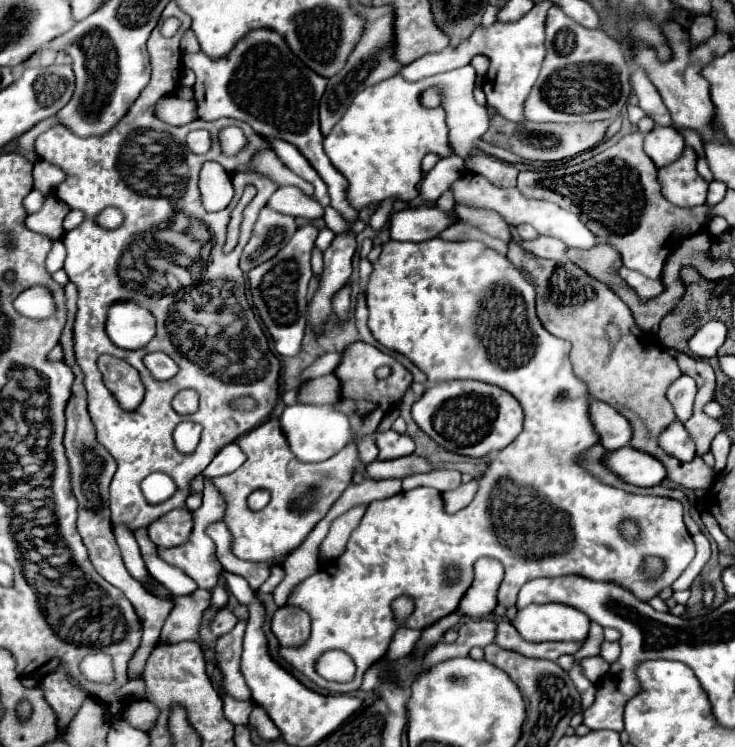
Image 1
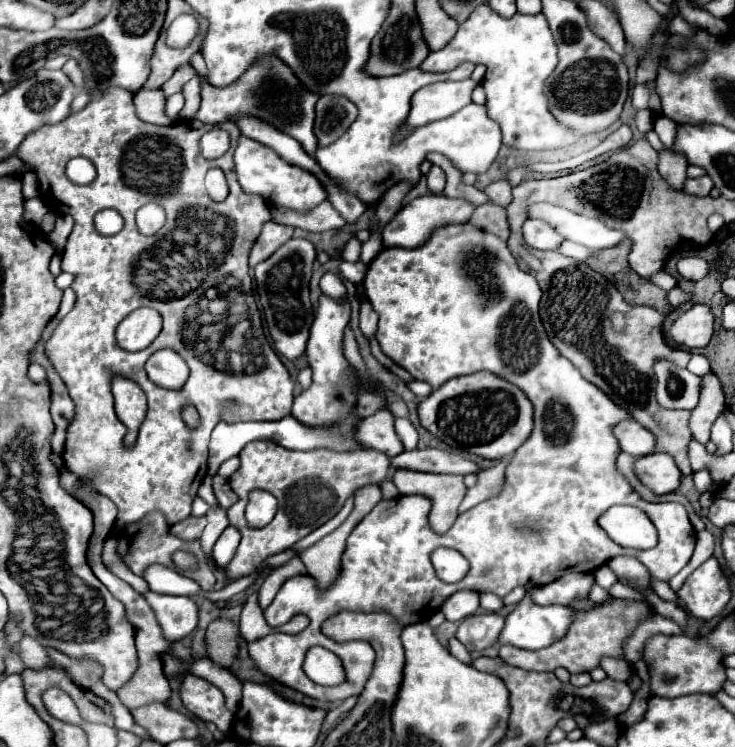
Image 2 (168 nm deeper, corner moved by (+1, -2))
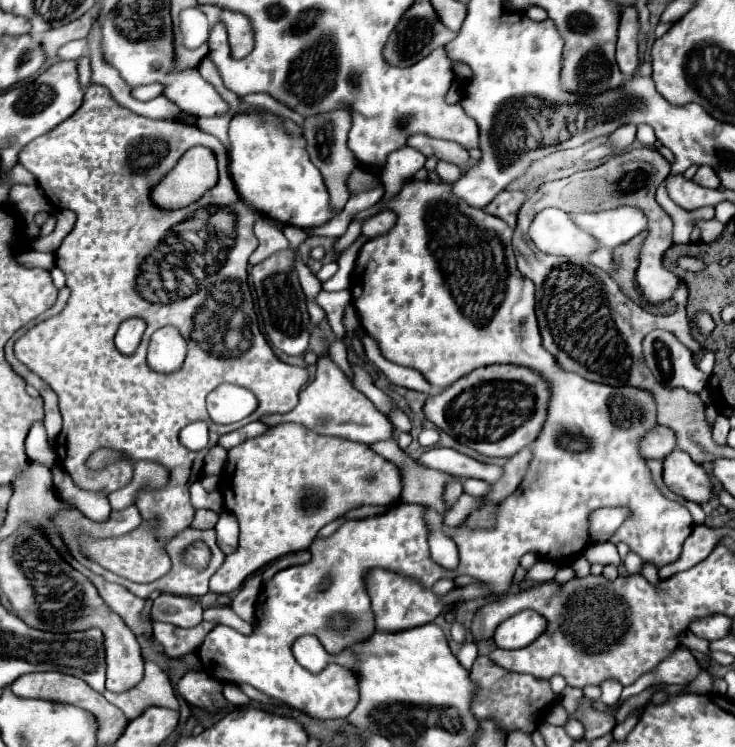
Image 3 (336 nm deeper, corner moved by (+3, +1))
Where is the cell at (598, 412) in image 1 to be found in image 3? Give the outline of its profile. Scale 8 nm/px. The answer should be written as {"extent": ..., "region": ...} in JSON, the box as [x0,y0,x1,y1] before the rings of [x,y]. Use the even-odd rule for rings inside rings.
{"extent":[640,425,676,459],"region":[[[656,425],[654,429],[650,429],[642,439],[640,439],[640,453],[646,459],[664,459],[672,449],[676,447],[674,443],[674,431],[670,431],[668,427]]]}

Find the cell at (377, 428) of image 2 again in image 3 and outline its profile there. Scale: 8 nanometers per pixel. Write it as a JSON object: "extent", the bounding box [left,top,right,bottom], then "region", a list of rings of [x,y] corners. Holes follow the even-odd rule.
{"extent":[262,351,396,443],"region":[[[324,351],[318,355],[316,363],[316,377],[310,385],[306,385],[300,391],[300,401],[298,405],[286,413],[286,415],[270,415],[262,419],[266,425],[280,425],[280,423],[298,423],[302,427],[308,427],[310,431],[318,435],[330,435],[330,437],[340,437],[348,441],[358,441],[358,443],[378,443],[378,441],[388,441],[394,439],[396,429],[388,421],[384,413],[380,413],[372,401],[356,391],[352,387],[352,379],[332,361],[330,353]]]}

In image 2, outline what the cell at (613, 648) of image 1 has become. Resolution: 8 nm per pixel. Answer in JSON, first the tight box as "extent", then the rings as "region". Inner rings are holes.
{"extent":[600,658,632,682],"region":[[[604,658],[600,668],[608,674],[608,678],[618,680],[618,682],[626,682],[632,674],[632,666],[624,660],[618,660],[618,658]]]}

